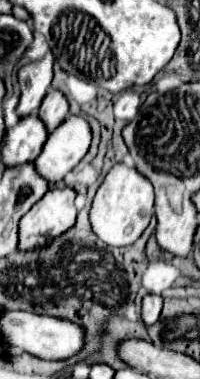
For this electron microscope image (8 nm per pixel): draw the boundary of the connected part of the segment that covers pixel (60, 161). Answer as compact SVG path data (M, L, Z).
M68 115L68 119L48 137L40 157L34 161L40 177L56 187L64 181L66 173L72 171L90 147L90 127L84 117Z

